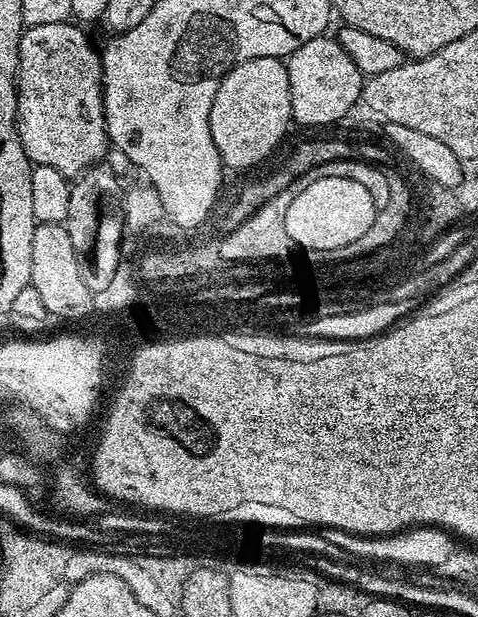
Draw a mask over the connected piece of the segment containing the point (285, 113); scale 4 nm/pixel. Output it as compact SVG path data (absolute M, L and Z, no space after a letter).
M257 57L253 61L245 61L241 65L234 67L217 89L217 97L213 97L213 109L209 109L209 131L213 133L213 143L217 145L217 151L223 159L224 168L231 167L255 167L262 159L267 159L275 151L275 146L287 135L287 126L292 126L291 118L291 90L289 89L289 73L287 65L283 59L274 59L273 57Z

